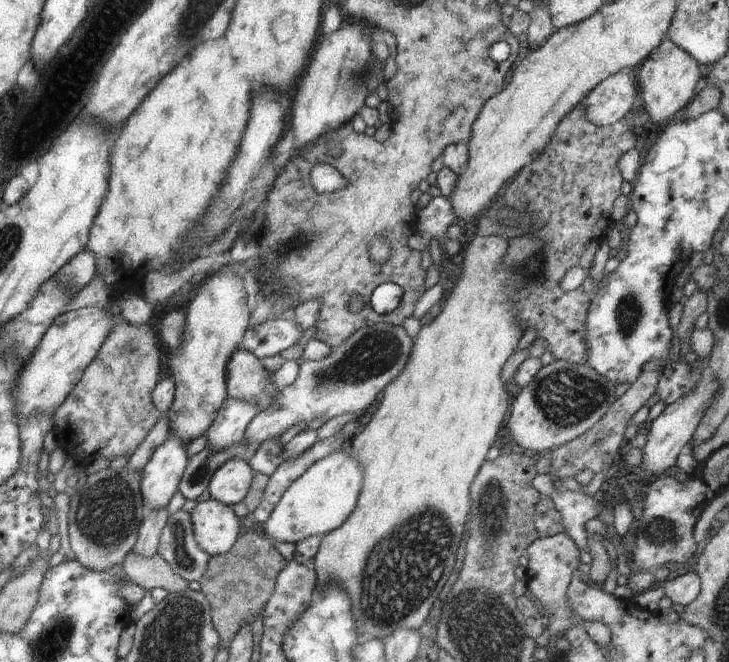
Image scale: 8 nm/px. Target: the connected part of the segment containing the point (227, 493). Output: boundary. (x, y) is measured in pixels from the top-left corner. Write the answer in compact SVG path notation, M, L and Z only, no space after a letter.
M245 460L226 461L210 479L211 498L226 506L242 502L253 478L254 472Z

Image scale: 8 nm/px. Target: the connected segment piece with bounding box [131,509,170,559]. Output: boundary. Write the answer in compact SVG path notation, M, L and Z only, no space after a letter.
M166 509L150 511L148 518L140 525L136 544L131 552L143 556L145 559L158 553L160 546L159 538L169 517Z

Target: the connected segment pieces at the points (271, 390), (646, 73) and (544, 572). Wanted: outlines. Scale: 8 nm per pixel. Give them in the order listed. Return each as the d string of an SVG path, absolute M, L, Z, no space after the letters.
M238 348L226 367L227 396L239 401L251 401L260 411L272 406L277 388L270 381L273 373L267 371L259 358Z
M664 38L650 56L643 60L638 72L639 101L643 101L641 103L645 105L652 122L664 125L680 116L703 83L704 77L700 74L698 64L690 54L668 38Z
M560 533L553 537L542 538L539 536L528 546L526 554L529 558L528 577L526 578L528 595L534 595L537 600L540 600L541 606L547 608L551 614L548 619L548 628L546 628L549 637L557 637L558 640L563 636L563 632L572 625L586 626L579 616L573 614L567 601L570 581L580 564L579 550L575 542L566 533Z

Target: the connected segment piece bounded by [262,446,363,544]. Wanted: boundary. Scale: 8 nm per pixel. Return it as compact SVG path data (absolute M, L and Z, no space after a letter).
M349 446L316 461L282 495L269 519L262 524L263 532L278 542L303 541L306 537L322 537L346 522L356 508L363 483L363 469L351 456Z

